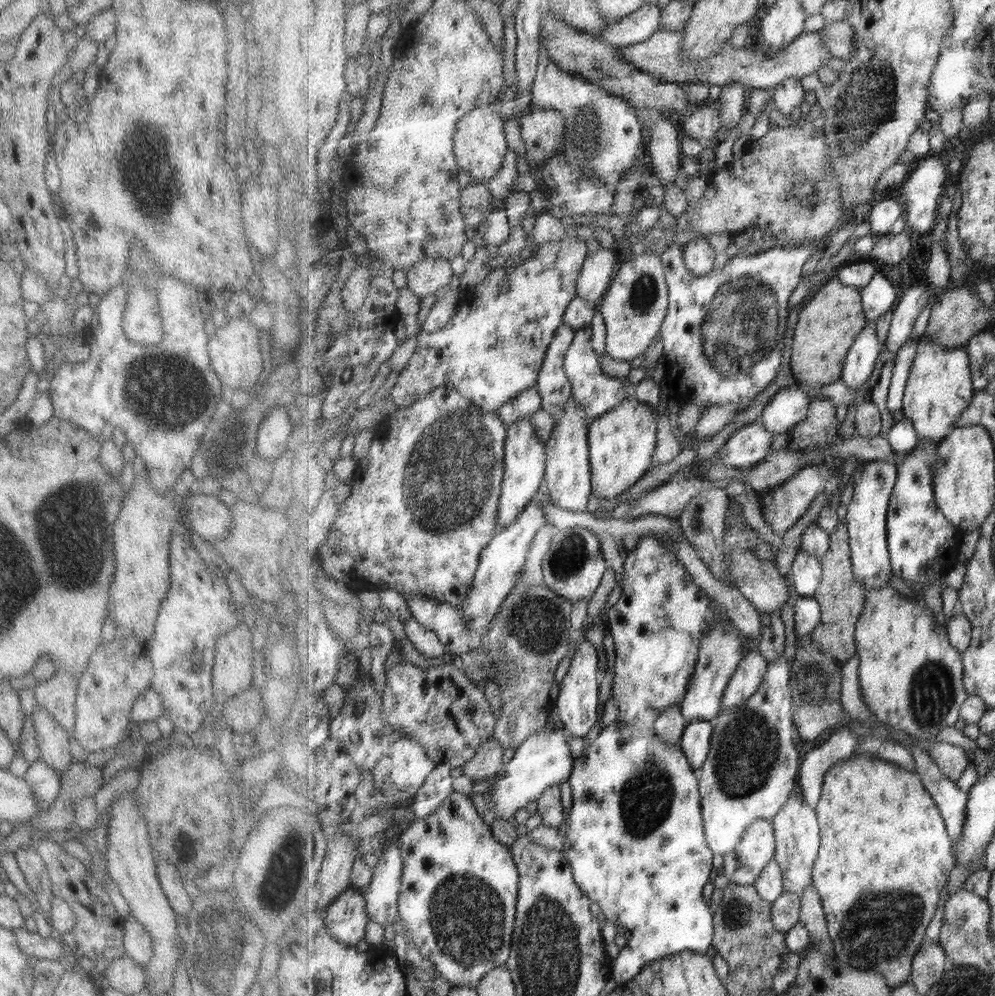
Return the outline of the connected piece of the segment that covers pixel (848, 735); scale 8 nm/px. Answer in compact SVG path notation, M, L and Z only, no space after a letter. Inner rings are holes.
M844 725L821 746L811 749L800 764L798 784L805 801L816 808L821 801L826 774L838 762L851 758L863 737Z

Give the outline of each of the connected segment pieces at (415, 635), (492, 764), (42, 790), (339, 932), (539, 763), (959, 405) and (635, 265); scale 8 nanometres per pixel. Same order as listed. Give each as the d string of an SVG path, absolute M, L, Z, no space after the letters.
M411 617L404 624L404 632L412 646L424 657L427 658L445 658L451 656L448 647L441 642L441 639L435 632L423 626L418 619Z
M488 739L481 745L475 757L462 767L463 774L474 783L493 780L503 768L503 747L497 740Z
M39 759L28 765L22 779L28 783L29 790L36 798L37 807L41 811L51 806L60 789L60 776Z
M350 886L325 912L328 931L343 944L355 947L364 939L371 920L364 895L355 886Z
M547 726L547 729L533 734L529 741L515 749L514 756L506 764L504 777L492 786L491 798L495 803L493 819L502 818L505 821L513 819L519 810L529 806L529 802L533 800L538 802L549 787L569 780L576 760L573 759L567 742L573 739L573 736L565 728L560 730L555 729L555 726L548 728Z
M928 336L921 337L919 342L905 389L903 418L914 424L920 441L939 444L956 427L957 419L968 409L977 391L972 379L971 358L965 346L944 348Z
M643 252L629 258L598 303L607 328L606 352L624 361L639 358L660 334L668 317L669 303L668 279L662 258L653 252Z

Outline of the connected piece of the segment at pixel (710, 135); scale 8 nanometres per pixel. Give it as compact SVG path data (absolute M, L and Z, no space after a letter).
M710 100L701 103L701 109L697 108L690 114L679 119L680 126L685 135L695 140L704 140L707 143L715 142L718 132L722 129L722 118L716 102Z

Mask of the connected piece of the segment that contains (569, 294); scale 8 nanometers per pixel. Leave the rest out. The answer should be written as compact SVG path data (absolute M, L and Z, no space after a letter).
M567 233L566 238L559 238L559 241L543 243L520 265L507 268L503 286L503 273L494 269L479 286L463 294L463 302L459 302L457 307L458 314L447 326L433 333L419 330L417 345L408 365L390 384L389 392L395 402L400 407L411 406L437 387L452 386L474 406L485 412L496 412L507 401L536 386L549 345L564 324L567 307L578 297L578 278L589 256L585 240L580 240L577 234Z

